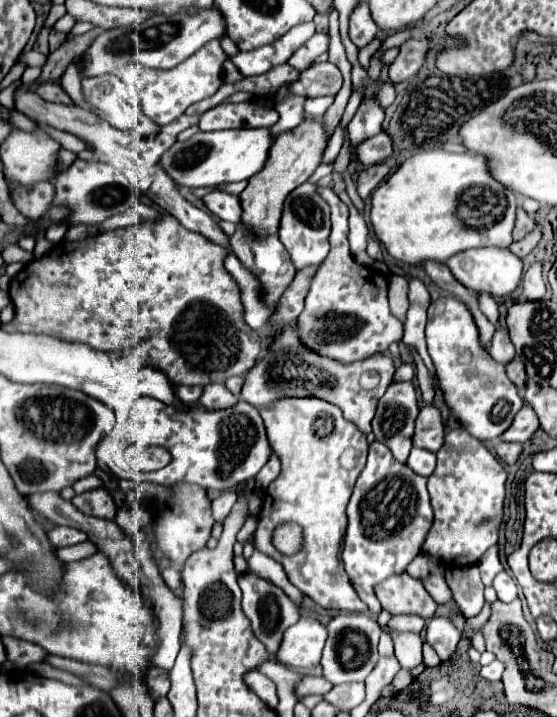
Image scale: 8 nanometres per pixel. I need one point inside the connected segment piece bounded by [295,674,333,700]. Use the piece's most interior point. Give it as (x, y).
(309, 684)

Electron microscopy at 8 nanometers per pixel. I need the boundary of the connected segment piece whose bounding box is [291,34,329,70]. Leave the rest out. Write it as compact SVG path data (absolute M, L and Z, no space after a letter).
M315 34L313 38L309 38L293 56L291 56L291 66L293 68L309 68L309 64L321 56L323 52L327 52L329 48L329 36L327 34Z

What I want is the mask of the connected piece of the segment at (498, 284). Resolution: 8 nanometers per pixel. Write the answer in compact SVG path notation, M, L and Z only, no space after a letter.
M473 248L451 256L447 262L451 274L469 290L485 290L495 298L505 298L515 292L521 282L523 262L509 248Z

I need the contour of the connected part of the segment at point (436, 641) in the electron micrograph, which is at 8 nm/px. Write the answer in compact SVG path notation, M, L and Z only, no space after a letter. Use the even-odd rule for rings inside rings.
M431 618L427 624L427 642L435 648L443 662L453 656L459 640L461 632L455 628L451 618Z

